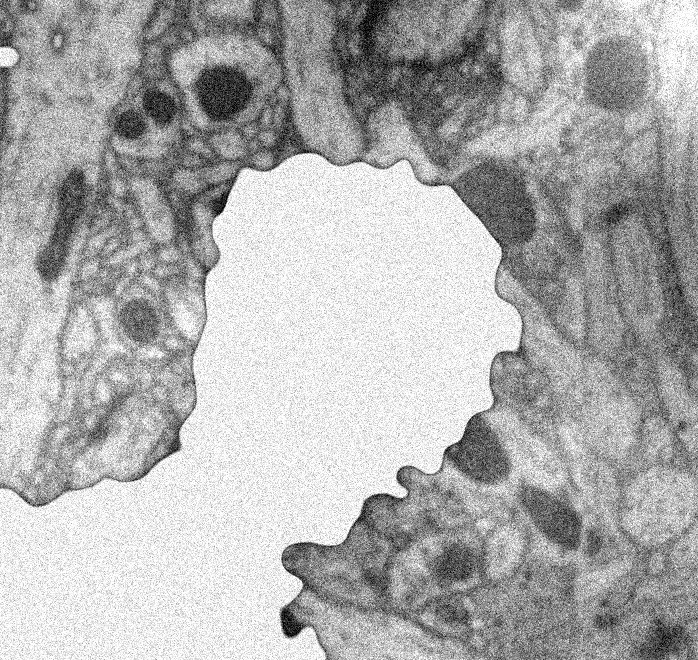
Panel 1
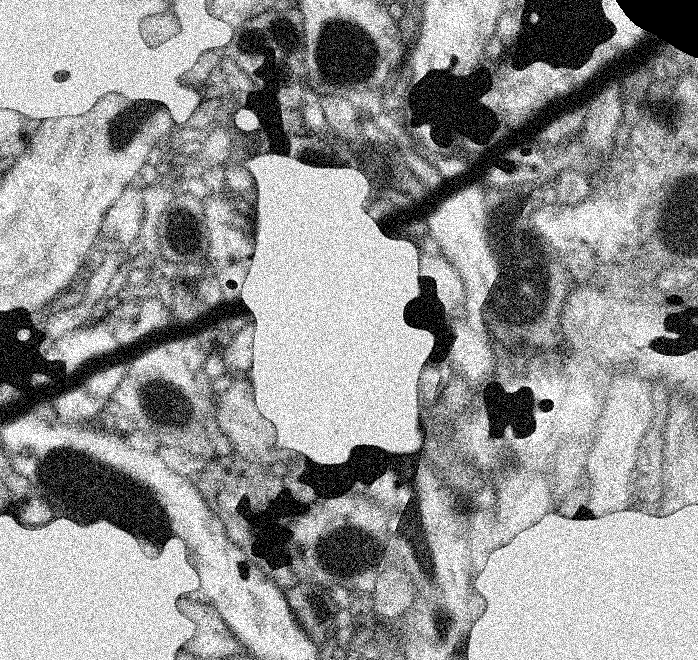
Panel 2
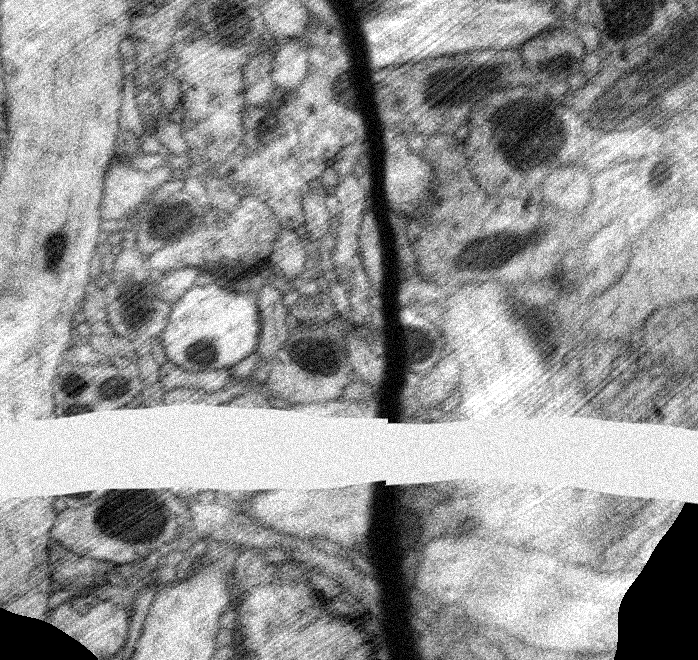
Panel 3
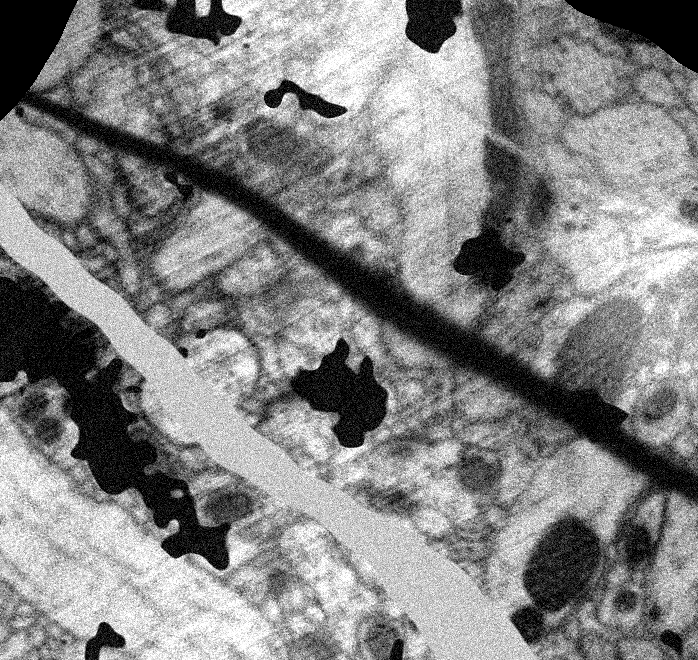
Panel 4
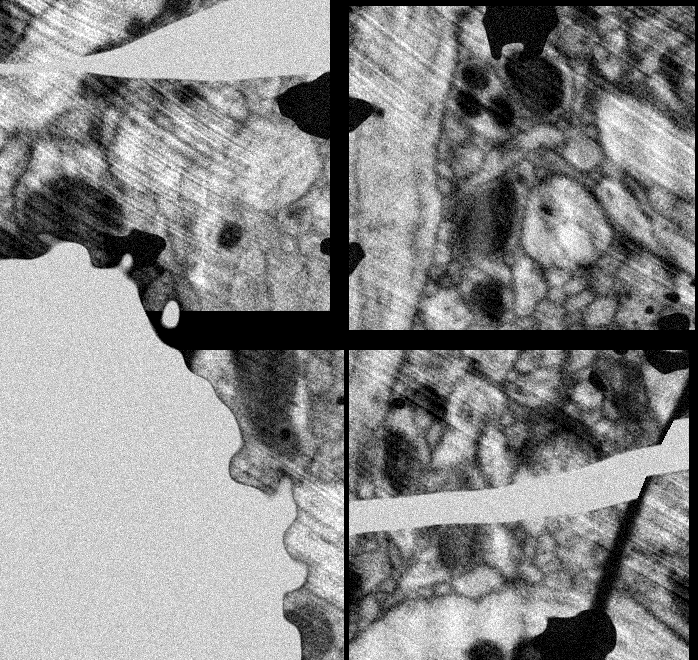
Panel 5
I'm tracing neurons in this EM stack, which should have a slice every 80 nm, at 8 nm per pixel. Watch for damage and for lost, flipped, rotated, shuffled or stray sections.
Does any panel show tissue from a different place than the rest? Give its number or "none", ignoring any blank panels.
none

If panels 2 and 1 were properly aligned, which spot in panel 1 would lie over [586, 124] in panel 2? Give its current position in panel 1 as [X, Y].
[498, 37]

